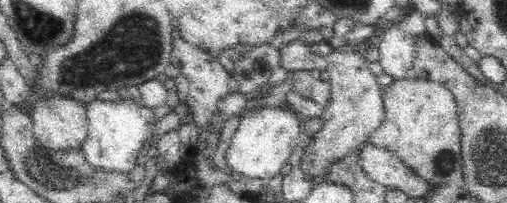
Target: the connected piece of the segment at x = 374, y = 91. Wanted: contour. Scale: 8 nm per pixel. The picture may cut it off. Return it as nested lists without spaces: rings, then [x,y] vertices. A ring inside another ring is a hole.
[[[363,47],[333,48],[327,57],[329,73],[330,98],[324,107],[320,119],[323,121],[321,130],[307,140],[307,147],[303,151],[298,167],[311,174],[317,183],[325,181],[329,173],[328,163],[343,157],[365,144],[370,131],[377,129],[385,117],[385,104],[382,98],[382,87],[377,83],[377,76],[371,73],[369,63],[365,59]]]

